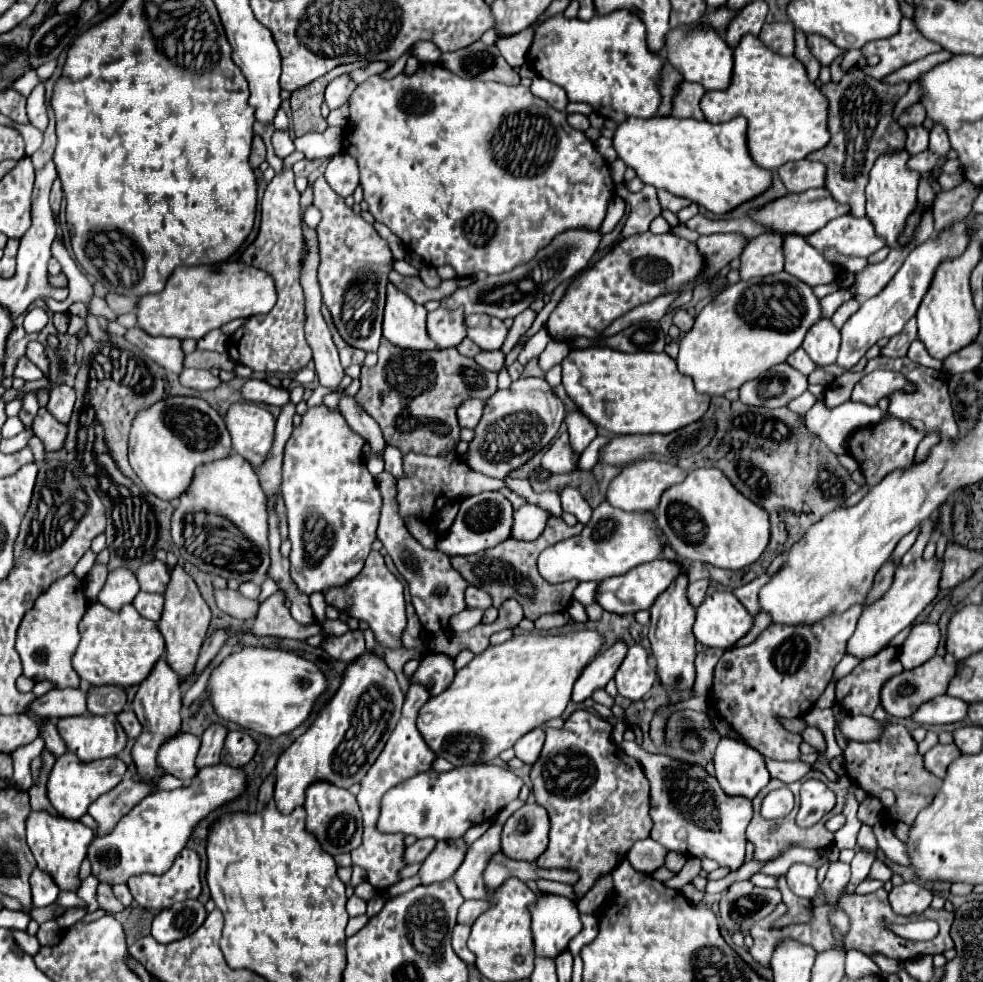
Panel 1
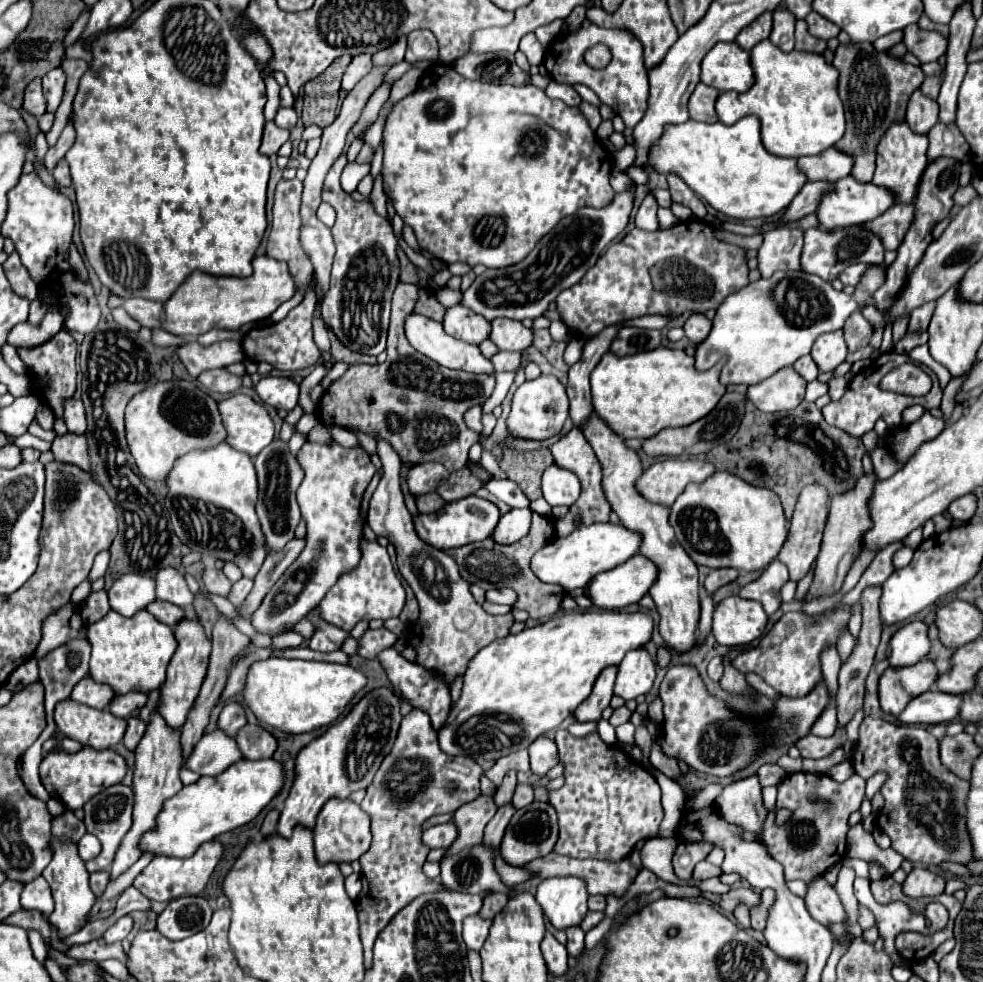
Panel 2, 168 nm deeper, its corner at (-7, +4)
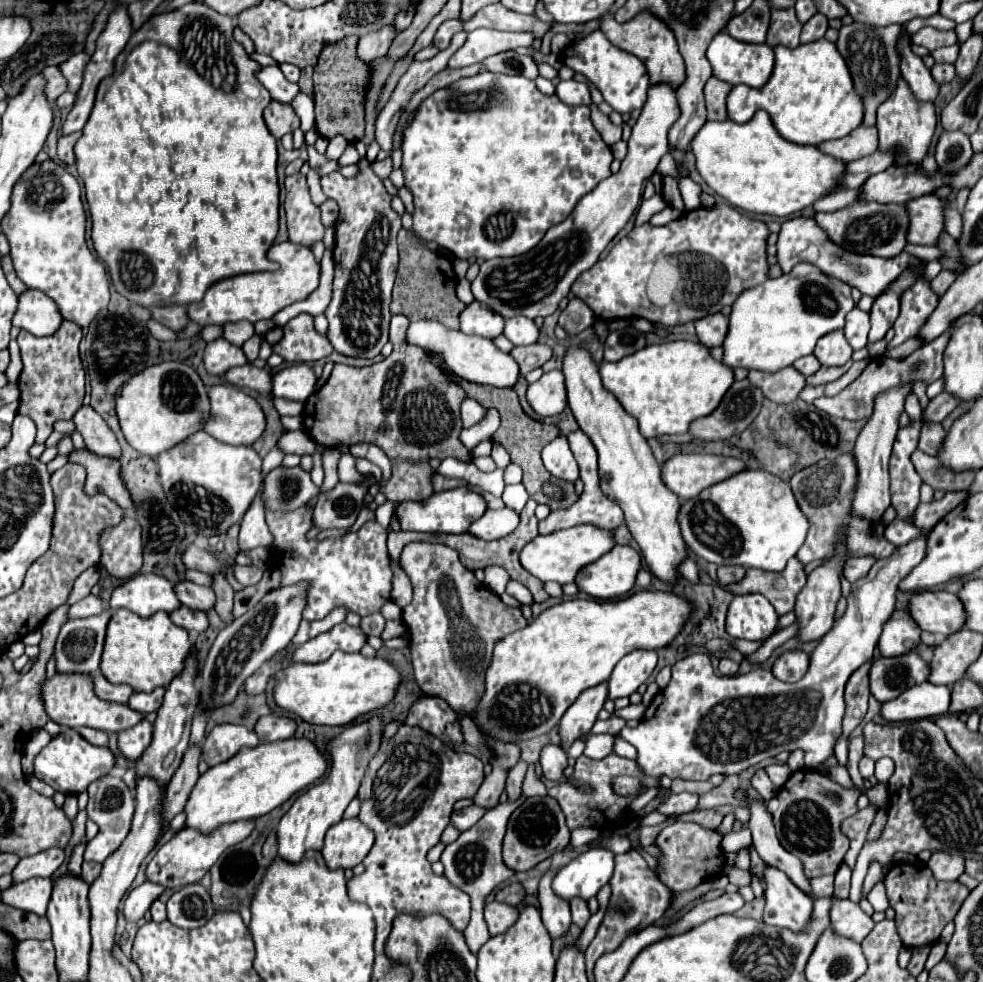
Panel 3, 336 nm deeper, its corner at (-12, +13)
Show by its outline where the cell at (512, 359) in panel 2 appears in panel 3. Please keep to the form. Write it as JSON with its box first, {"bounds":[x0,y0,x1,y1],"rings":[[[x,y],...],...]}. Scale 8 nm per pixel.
{"bounds":[509,343,551,375],"rings":[[[541,343],[525,345],[525,347],[513,347],[509,355],[517,361],[521,375],[527,375],[535,367],[541,367],[551,357],[551,347],[541,345]]]}

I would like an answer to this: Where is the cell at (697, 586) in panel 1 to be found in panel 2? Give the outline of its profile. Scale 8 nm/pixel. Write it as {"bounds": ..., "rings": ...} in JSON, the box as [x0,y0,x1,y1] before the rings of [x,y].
{"bounds":[706,568,738,594],"rings":[[[720,568],[720,570],[712,570],[708,576],[706,576],[706,592],[708,594],[714,594],[720,586],[726,586],[728,582],[736,580],[738,578],[738,570],[732,570],[732,568]]]}

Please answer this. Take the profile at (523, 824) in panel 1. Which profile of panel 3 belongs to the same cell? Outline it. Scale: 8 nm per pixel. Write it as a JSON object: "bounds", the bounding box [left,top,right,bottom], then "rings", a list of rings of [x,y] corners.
{"bounds":[503,797,569,871],"rings":[[[527,797],[521,807],[517,807],[509,819],[507,835],[503,839],[503,861],[513,871],[527,871],[541,863],[543,859],[551,857],[569,843],[569,829],[565,823],[565,815],[557,803],[557,799],[545,797]]]}

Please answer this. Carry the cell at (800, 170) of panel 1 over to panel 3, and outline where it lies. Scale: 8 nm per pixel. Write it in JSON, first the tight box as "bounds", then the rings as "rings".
{"bounds":[819,125,877,163],"rings":[[[861,125],[843,139],[821,143],[819,149],[825,155],[831,155],[835,159],[843,159],[845,163],[849,163],[849,161],[861,159],[861,157],[877,151],[877,131],[875,131],[875,127]]]}

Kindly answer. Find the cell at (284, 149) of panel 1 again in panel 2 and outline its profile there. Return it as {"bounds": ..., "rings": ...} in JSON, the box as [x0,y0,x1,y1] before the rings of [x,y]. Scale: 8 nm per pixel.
{"bounds":[274,106,298,130],"rings":[[[280,106],[280,108],[278,108],[276,118],[274,118],[274,122],[276,122],[280,128],[290,128],[290,130],[294,128],[296,120],[298,120],[296,110],[294,110],[294,108],[284,108],[284,106]]]}

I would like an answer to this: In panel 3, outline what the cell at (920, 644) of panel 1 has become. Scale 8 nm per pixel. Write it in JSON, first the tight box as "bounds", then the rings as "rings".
{"bounds":[879,611,921,657],"rings":[[[895,611],[883,627],[879,649],[883,657],[911,653],[921,643],[921,627],[911,619],[909,611]]]}

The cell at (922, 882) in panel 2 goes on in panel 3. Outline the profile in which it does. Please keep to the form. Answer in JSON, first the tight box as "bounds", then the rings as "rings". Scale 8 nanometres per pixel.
{"bounds":[927,851,963,881],"rings":[[[935,851],[931,859],[927,861],[927,867],[933,871],[935,879],[941,881],[957,881],[959,875],[963,873],[963,855],[961,853],[951,853],[951,851]]]}

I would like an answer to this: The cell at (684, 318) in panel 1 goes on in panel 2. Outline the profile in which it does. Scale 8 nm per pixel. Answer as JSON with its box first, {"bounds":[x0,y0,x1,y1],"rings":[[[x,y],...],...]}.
{"bounds":[684,314,712,344],"rings":[[[692,314],[684,324],[684,332],[692,344],[700,344],[712,330],[712,322],[704,314]]]}

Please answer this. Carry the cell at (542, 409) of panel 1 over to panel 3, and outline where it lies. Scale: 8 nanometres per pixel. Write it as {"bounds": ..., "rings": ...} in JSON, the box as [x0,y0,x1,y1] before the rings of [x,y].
{"bounds":[527,371,567,417],"rings":[[[561,371],[543,373],[543,377],[527,387],[527,401],[541,417],[557,417],[567,407],[565,377]]]}

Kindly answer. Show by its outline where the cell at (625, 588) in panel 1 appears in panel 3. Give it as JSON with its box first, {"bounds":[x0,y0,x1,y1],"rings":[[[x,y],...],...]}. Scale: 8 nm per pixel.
{"bounds":[575,545,641,599],"rings":[[[615,545],[613,551],[583,567],[575,583],[579,591],[595,599],[613,599],[629,593],[635,587],[641,569],[641,557],[633,547]]]}

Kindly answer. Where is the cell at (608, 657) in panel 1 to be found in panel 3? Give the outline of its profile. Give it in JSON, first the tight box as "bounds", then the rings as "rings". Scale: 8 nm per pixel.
{"bounds":[559,683,607,749],"rings":[[[601,683],[599,687],[593,687],[591,691],[585,691],[569,709],[567,715],[559,721],[559,733],[561,733],[561,745],[567,749],[575,739],[579,739],[583,733],[589,733],[593,723],[597,721],[599,711],[603,709],[603,703],[607,701],[607,683]]]}

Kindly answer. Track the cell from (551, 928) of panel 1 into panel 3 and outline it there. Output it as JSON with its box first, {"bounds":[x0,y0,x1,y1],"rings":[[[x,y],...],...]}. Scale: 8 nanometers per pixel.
{"bounds":[551,849,613,901],"rings":[[[589,849],[577,855],[569,865],[561,867],[551,881],[551,887],[565,901],[575,897],[589,901],[609,881],[611,873],[613,853],[605,849]]]}

